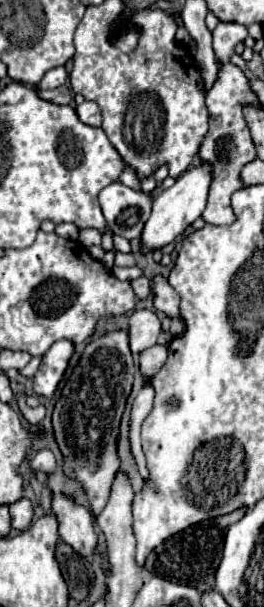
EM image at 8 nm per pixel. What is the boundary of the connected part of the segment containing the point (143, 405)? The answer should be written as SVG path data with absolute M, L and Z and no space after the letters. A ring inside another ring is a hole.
M144 386L140 390L140 394L136 396L134 404L132 404L132 432L130 432L130 440L132 440L132 454L134 454L134 460L136 460L138 472L140 472L140 476L146 482L150 480L150 474L148 474L148 468L146 468L146 456L140 450L140 426L142 426L144 416L150 414L152 406L154 406L154 388L152 386Z

